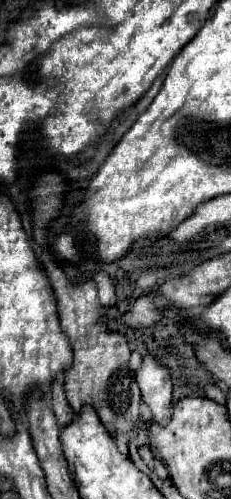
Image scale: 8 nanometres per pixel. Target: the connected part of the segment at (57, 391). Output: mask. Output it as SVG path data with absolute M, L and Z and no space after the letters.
M54 379L50 383L50 403L52 403L52 409L56 413L56 419L60 423L60 427L68 425L72 419L74 419L74 411L72 407L68 405L66 401L66 395L64 395L64 385L60 379Z

